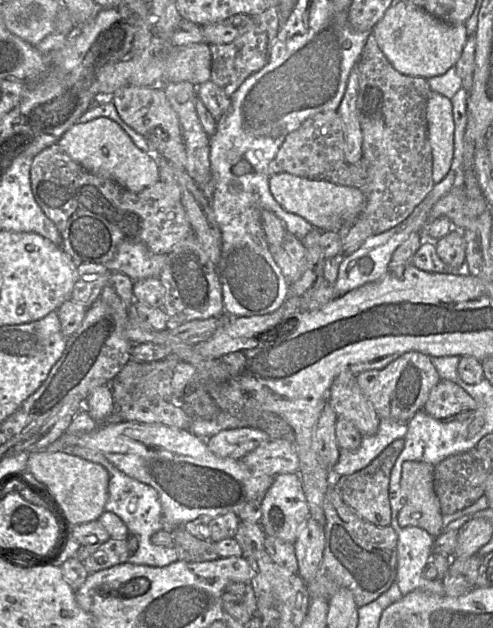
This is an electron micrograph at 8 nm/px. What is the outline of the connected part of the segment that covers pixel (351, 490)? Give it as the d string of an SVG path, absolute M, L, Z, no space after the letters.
M404 438L394 440L367 467L351 475L334 477L334 488L342 500L359 516L378 527L391 524L391 504L389 499L389 483L392 468L403 450Z

